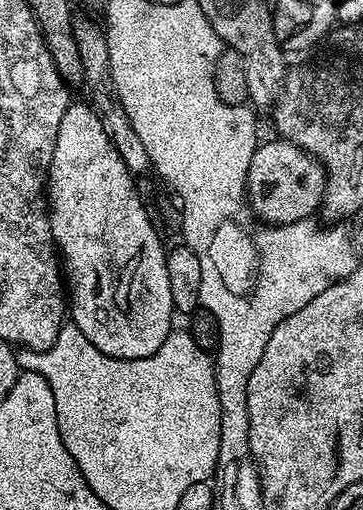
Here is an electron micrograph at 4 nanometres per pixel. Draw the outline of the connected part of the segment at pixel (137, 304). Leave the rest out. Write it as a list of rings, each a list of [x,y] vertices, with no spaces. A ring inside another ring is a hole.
[[[74,101],[67,108],[67,112],[63,112],[63,124],[59,124],[59,136],[55,144],[53,159],[49,165],[49,181],[47,183],[49,223],[51,224],[53,240],[59,251],[59,261],[63,267],[63,274],[67,279],[67,310],[71,315],[72,325],[77,326],[79,332],[83,332],[83,336],[87,336],[87,340],[91,340],[91,344],[95,344],[95,348],[99,348],[99,352],[116,358],[151,356],[161,347],[163,340],[167,340],[167,336],[175,326],[173,323],[175,311],[171,300],[171,283],[167,281],[167,264],[165,263],[167,246],[161,243],[161,238],[157,235],[157,230],[153,227],[153,222],[149,219],[149,214],[145,211],[145,206],[141,203],[141,198],[137,195],[137,190],[133,184],[135,184],[135,178],[129,173],[127,164],[123,162],[123,157],[120,156],[115,144],[109,138],[100,114],[92,105],[84,106],[83,103]]]

